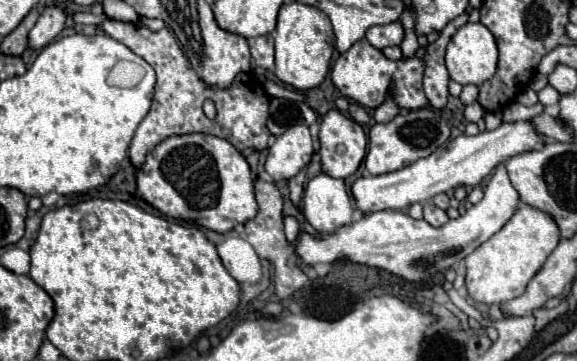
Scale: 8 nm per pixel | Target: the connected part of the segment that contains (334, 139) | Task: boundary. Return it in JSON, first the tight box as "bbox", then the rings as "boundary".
{"bbox":[319,111,367,177],"boundary":[[[329,111],[319,127],[319,155],[323,171],[331,177],[353,175],[367,155],[367,135],[359,123],[341,111]]]}

